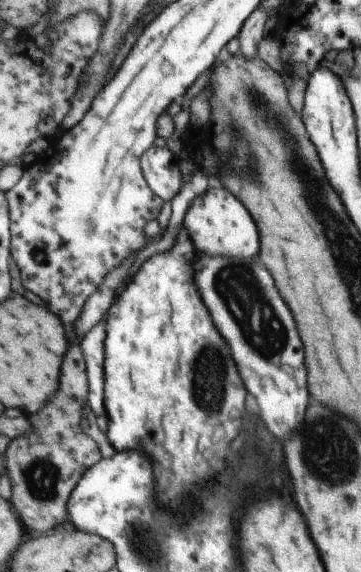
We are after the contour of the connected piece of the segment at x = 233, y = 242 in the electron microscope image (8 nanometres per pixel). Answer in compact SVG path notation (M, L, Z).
M209 188L200 195L188 209L184 227L188 229L192 242L202 255L226 255L254 258L262 250L260 230L250 216L248 208L228 190L228 188Z

